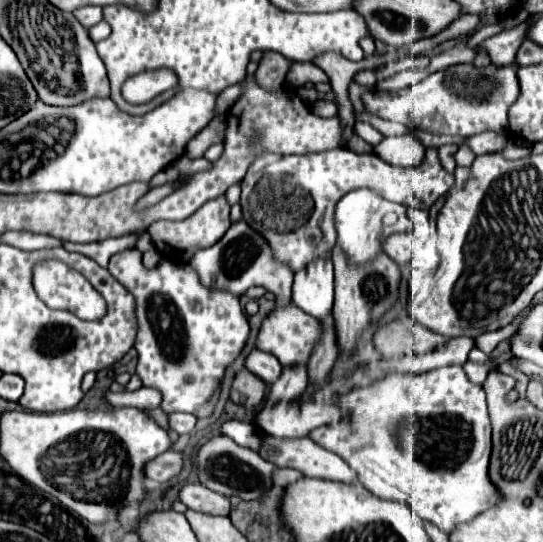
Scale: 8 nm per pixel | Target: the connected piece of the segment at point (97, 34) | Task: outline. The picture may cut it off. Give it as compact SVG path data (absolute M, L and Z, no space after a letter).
M98 22L96 26L92 26L92 28L88 30L88 34L90 34L92 42L100 42L100 40L104 40L104 38L110 34L110 26L108 26L106 22Z

